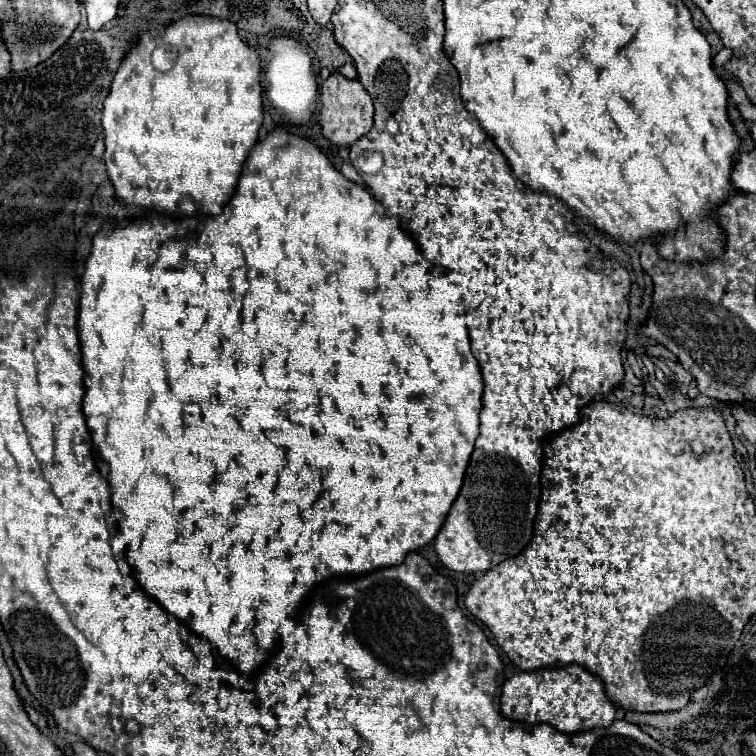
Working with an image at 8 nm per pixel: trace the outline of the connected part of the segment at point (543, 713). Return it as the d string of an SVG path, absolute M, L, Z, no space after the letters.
M571 663L539 671L517 671L503 685L501 713L513 721L529 725L549 723L561 733L577 733L593 727L609 727L615 721L617 707L609 701L603 681L597 675Z

